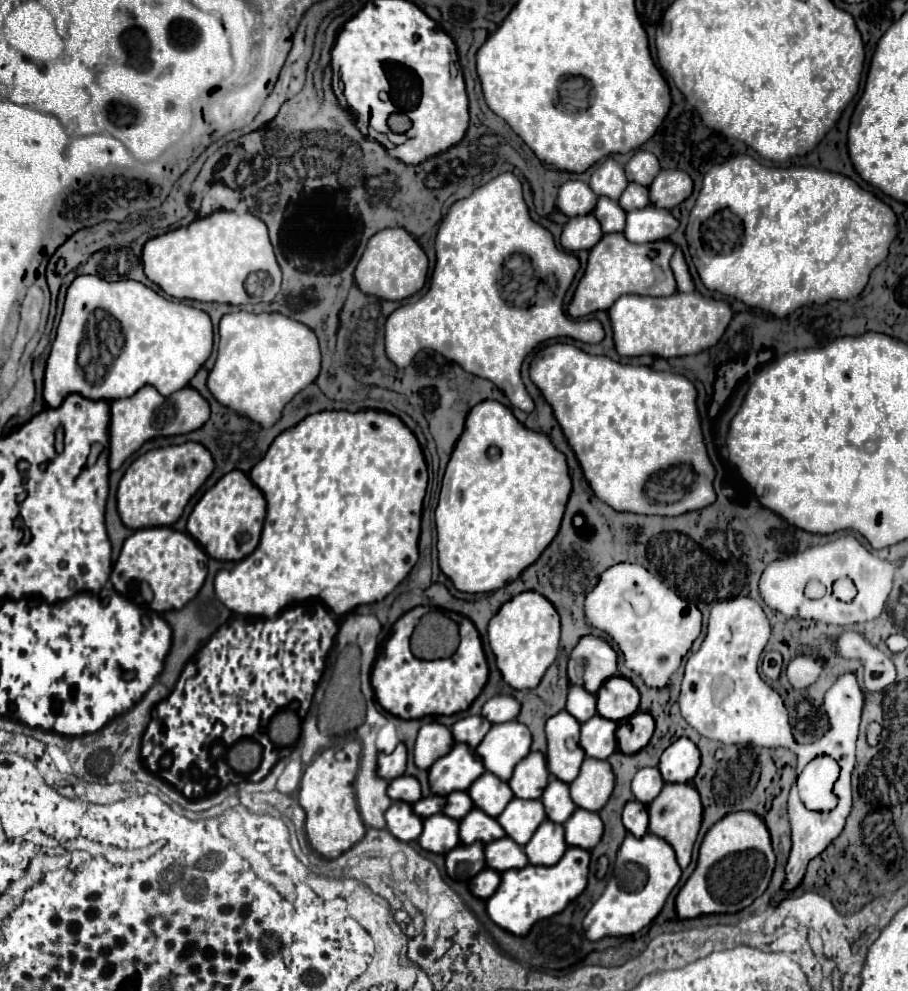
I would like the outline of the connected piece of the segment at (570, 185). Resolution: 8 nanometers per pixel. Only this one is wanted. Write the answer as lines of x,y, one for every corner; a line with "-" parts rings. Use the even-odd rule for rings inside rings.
565,181
557,193
557,209
567,217
589,215
595,209
597,195
583,181

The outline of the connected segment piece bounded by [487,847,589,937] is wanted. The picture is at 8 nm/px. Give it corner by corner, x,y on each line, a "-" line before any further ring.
569,847
553,867
527,865
523,869
509,869
501,873
497,891
487,899
487,913
501,929
525,937
537,921
561,913
585,889
587,873
589,853
581,847

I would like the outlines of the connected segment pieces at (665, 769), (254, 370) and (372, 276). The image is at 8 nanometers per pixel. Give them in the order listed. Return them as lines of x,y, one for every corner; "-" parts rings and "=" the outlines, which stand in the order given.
687,737
671,743
659,759
659,771
665,783
689,783
699,769
699,749
=
237,311
221,317
219,323
219,355
215,361
215,367
211,369
207,377
207,387
211,395
231,411
237,411
237,415
249,415
255,423
261,423
261,427
273,427
277,419
281,419
281,411
285,405
303,391
309,383
317,379
321,371
321,353
315,333
305,327
303,323
297,323
295,319
289,319
281,313
247,313
=
401,227
383,229
375,233
355,269
355,285
361,287
367,295
377,295
379,299
401,301
415,295
427,279
427,257
421,251
419,243

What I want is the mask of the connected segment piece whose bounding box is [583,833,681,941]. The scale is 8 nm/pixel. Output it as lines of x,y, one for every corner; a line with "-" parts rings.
645,833
645,837
641,839
627,835
617,853
613,879
609,879
603,895
583,919
585,937
589,941
599,941
603,937
625,937
639,933
659,915
665,899
679,883
679,877
681,869
667,841
653,833

